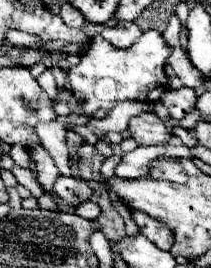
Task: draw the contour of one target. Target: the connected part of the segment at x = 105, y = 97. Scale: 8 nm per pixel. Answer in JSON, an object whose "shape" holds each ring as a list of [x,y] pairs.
{"shape":[[[149,29],[145,31],[135,45],[129,49],[115,49],[109,41],[101,35],[91,39],[89,49],[83,53],[81,63],[71,67],[69,83],[73,95],[79,99],[85,115],[93,115],[99,107],[111,111],[115,103],[123,99],[135,101],[159,101],[165,91],[165,61],[169,57],[169,45],[159,31]]]}

